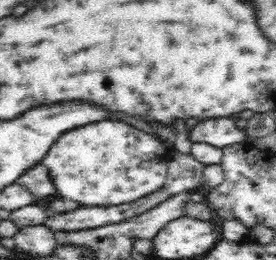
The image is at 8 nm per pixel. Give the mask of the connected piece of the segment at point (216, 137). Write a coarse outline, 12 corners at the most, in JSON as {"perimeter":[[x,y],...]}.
{"perimeter":[[230,117],[199,121],[193,143],[219,148],[248,141]]}

